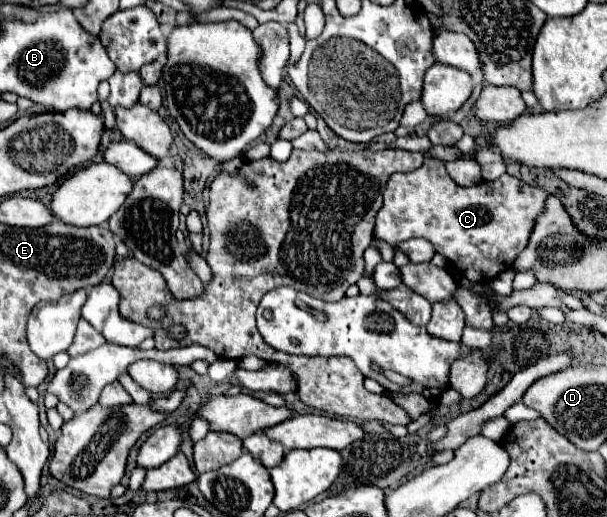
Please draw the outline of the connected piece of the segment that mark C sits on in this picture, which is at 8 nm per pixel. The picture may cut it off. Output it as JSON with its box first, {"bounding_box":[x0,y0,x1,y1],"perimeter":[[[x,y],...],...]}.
{"bounding_box":[374,156,546,284],"perimeter":[[[426,156],[418,170],[390,176],[374,234],[390,246],[408,238],[424,238],[468,280],[486,284],[510,268],[526,248],[530,228],[538,212],[542,212],[546,196],[542,188],[528,186],[510,174],[468,188],[458,186],[440,160]]]}

